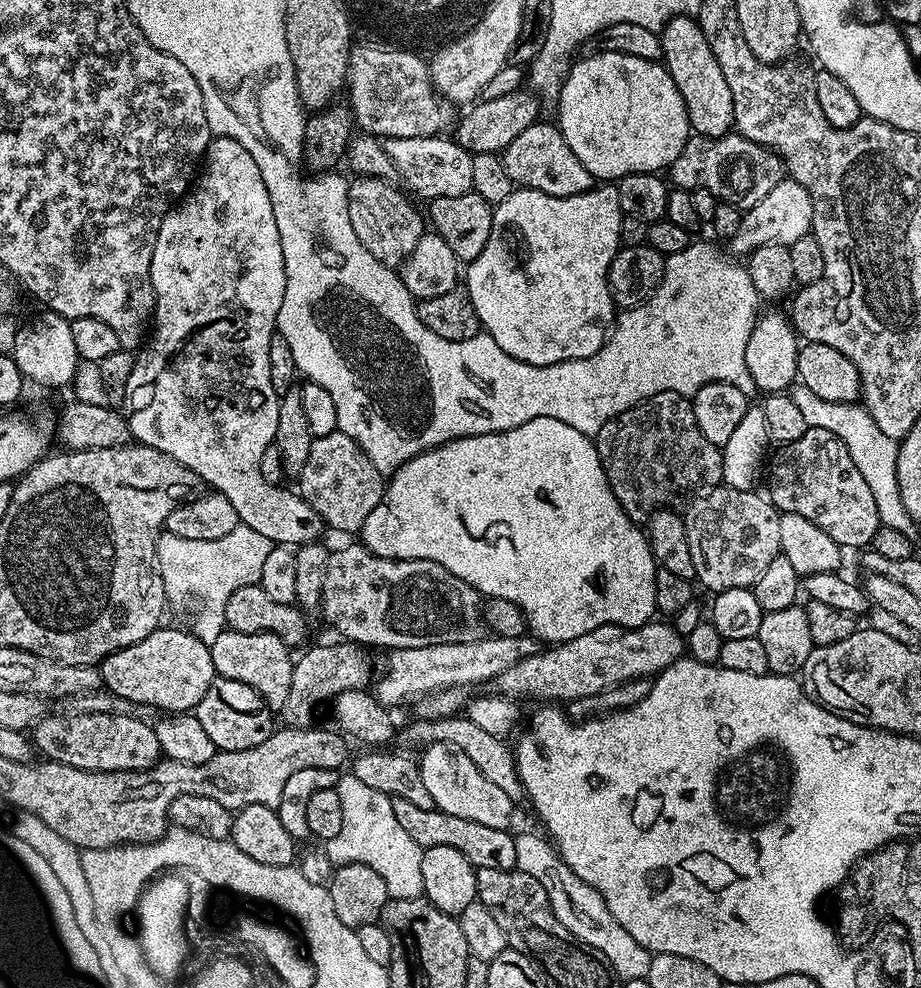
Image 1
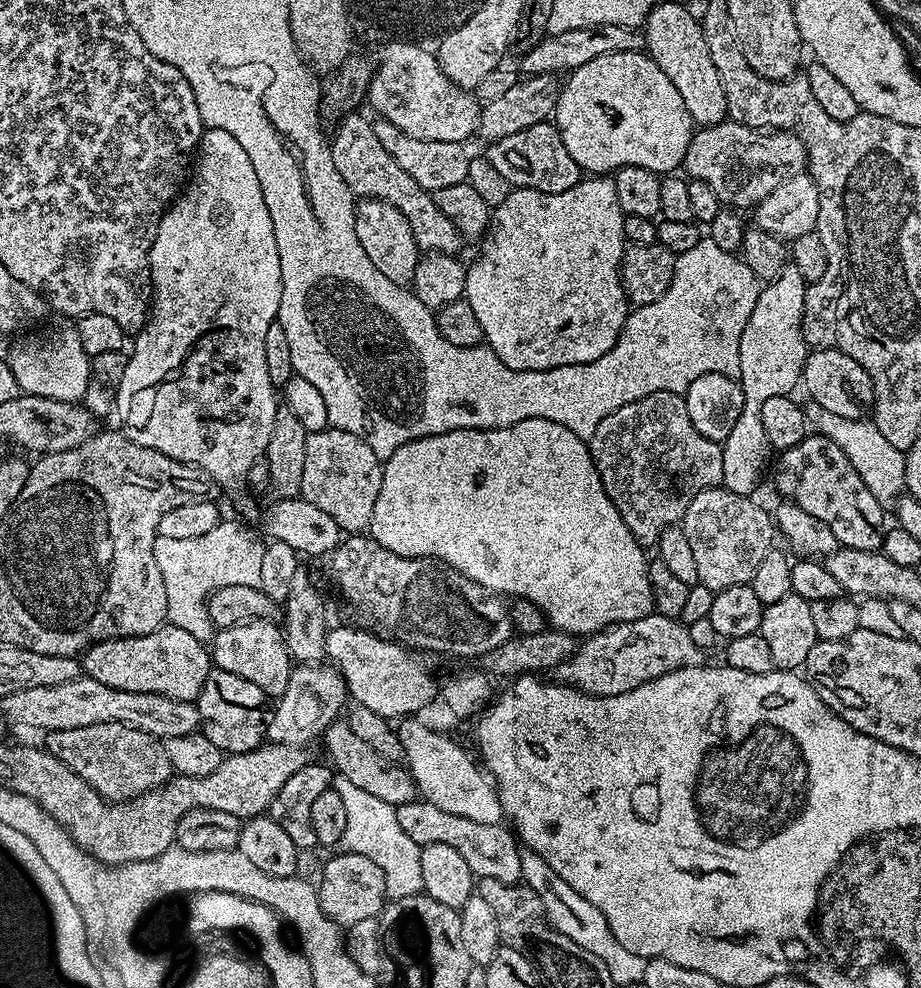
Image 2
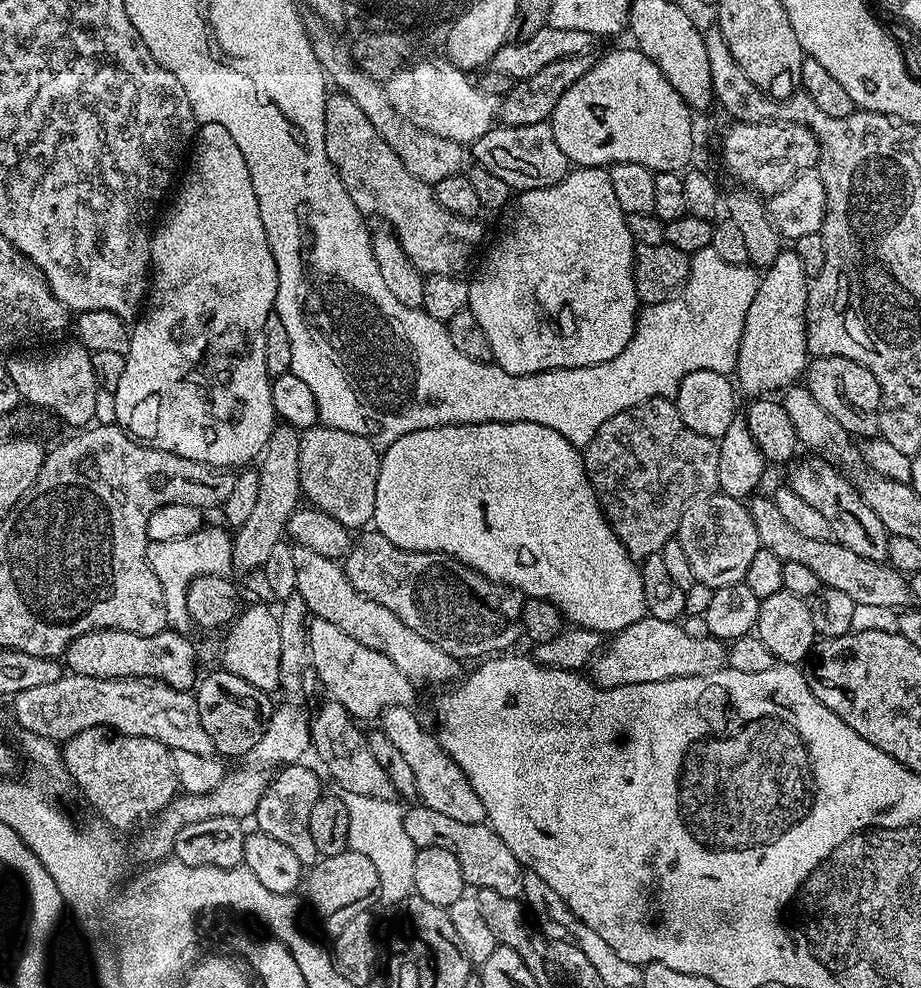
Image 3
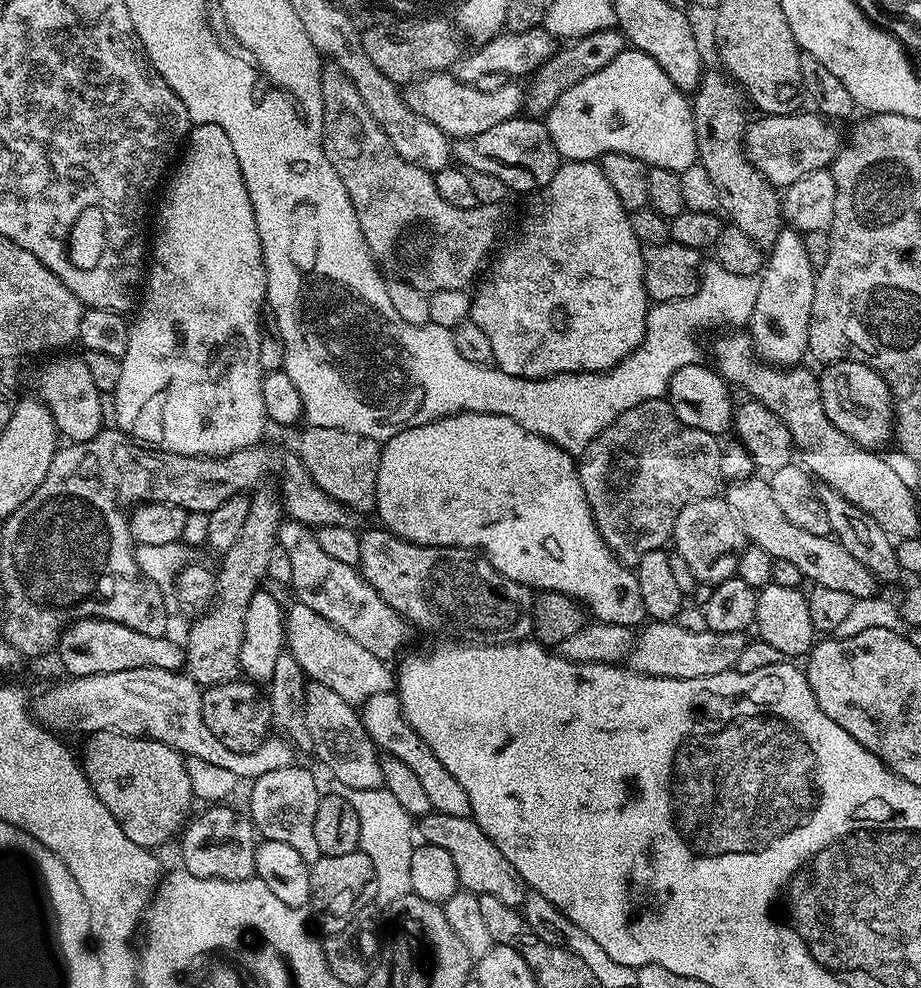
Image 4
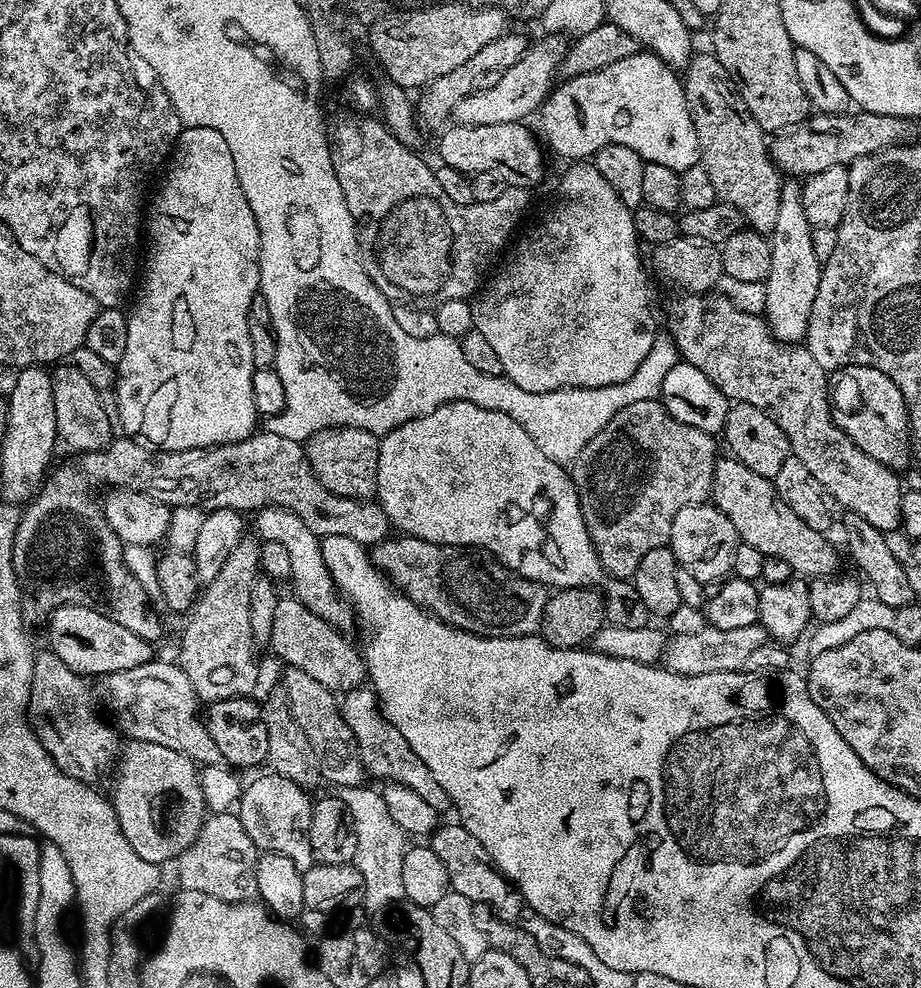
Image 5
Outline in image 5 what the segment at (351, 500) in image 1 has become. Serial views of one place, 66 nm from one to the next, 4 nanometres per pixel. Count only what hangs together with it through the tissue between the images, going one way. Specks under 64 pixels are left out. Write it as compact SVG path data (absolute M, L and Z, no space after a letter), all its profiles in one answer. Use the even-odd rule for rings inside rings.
M323 428L313 434L304 444L304 453L322 486L334 494L342 494L342 498L351 500L370 500L375 497L378 482L379 439L372 432L361 428Z

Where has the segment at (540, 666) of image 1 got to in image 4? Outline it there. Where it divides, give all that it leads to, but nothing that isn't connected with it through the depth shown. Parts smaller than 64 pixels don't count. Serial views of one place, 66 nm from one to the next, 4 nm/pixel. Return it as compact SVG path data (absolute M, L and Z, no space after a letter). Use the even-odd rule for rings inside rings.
M648 622L643 625L642 631L628 653L627 667L658 678L685 680L731 672L746 643L745 633L742 632L695 632L682 630L682 626L675 622Z

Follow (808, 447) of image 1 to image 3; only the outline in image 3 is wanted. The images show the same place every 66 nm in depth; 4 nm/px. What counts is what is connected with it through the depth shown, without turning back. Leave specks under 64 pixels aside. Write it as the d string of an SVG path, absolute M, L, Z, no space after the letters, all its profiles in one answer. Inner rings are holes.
M820 454L802 456L791 465L793 468L786 480L787 487L792 488L794 494L805 499L810 506L814 506L814 510L819 510L826 517L826 522L830 522L830 530L837 544L854 550L854 554L862 554L862 558L887 561L889 535L886 526L882 526L878 514L870 510L870 506L860 496L855 483L849 477L847 480L832 465L831 459Z

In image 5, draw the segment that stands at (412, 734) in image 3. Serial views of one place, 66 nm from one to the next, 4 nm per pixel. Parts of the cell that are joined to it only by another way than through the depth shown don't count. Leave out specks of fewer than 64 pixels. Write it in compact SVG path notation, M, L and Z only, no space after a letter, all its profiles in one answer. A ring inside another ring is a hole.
M361 686L343 693L342 711L344 721L354 734L356 745L360 750L360 760L364 763L365 773L369 777L381 776L381 781L405 784L407 788L414 790L414 794L426 798L426 802L430 802L430 806L438 810L449 807L450 801L442 790L442 786L438 786L426 762L422 762L422 758L414 754L414 750L410 748L410 742L406 742L406 738L402 738L400 731L384 717L384 712L380 708L380 700L371 687Z

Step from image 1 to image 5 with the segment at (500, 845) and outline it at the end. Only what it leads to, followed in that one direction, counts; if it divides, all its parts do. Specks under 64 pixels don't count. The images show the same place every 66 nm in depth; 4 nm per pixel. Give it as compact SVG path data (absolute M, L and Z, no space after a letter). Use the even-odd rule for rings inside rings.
M459 822L441 823L430 837L430 847L446 866L446 874L451 891L470 898L473 904L485 904L499 919L505 922L516 922L521 919L526 905L523 896L512 881L492 863L492 856L486 852L486 846L470 834Z

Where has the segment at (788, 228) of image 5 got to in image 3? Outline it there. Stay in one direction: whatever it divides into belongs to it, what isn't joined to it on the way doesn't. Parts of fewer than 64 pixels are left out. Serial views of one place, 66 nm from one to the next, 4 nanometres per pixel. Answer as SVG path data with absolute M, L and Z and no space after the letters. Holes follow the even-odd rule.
M782 250L778 258L769 268L763 269L762 279L758 286L758 294L754 294L754 302L750 302L750 310L746 310L746 326L740 343L740 353L736 359L735 379L740 379L739 387L752 394L772 394L775 388L787 389L795 385L796 380L805 375L810 363L808 347L806 346L806 306L808 305L808 290L810 278L806 270L802 270L802 262L794 250Z

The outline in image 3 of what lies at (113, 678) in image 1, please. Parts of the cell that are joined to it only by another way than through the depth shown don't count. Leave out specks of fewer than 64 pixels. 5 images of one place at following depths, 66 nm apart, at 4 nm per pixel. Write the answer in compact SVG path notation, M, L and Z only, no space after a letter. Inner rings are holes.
M99 628L74 638L74 642L70 642L70 646L64 651L62 660L71 675L86 678L149 676L185 690L191 689L198 680L196 652L184 634L176 630L165 630L153 636L139 636L126 630Z

